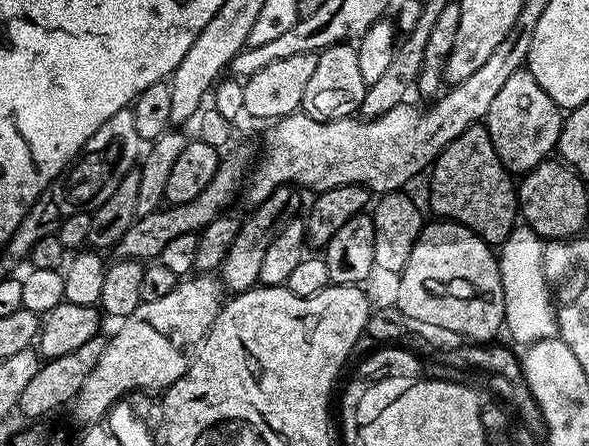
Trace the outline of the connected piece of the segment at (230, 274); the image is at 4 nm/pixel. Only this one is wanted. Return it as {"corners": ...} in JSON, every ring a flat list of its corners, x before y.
{"corners":[[293,185,281,186,268,196,268,200,257,203,253,207,250,218,242,218,240,232,236,232,236,241,232,243,232,248,228,248,228,256,224,256,220,271,220,282,231,295,242,294,245,290,253,290,259,285,260,267,264,260,268,244,284,232,284,224,288,224,294,218,299,217,298,209,302,206,302,198,299,191]]}

